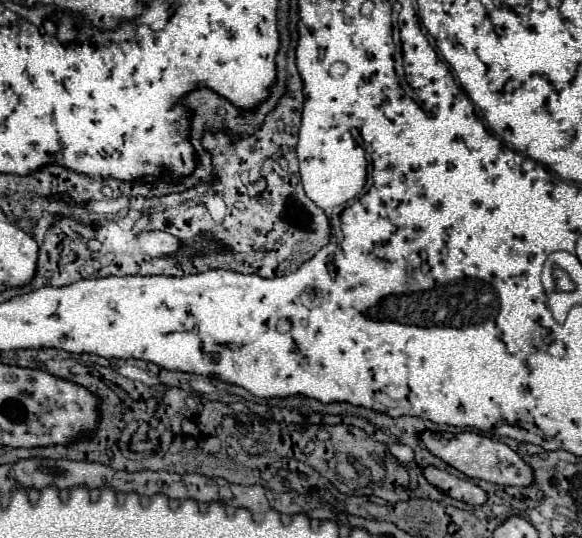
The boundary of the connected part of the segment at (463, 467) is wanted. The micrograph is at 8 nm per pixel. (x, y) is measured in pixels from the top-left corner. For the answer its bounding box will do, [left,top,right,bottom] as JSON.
[421,432,533,486]

